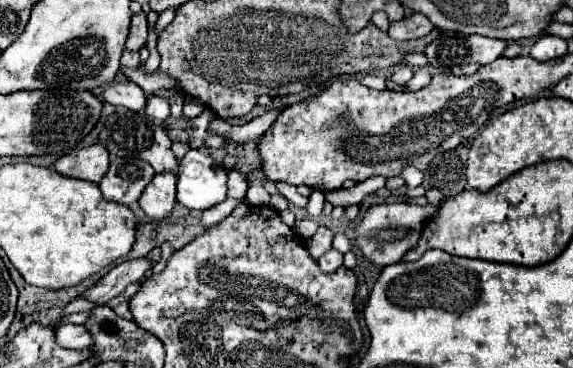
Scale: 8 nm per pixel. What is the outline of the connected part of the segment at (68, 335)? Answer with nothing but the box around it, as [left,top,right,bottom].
[57,323,93,347]

